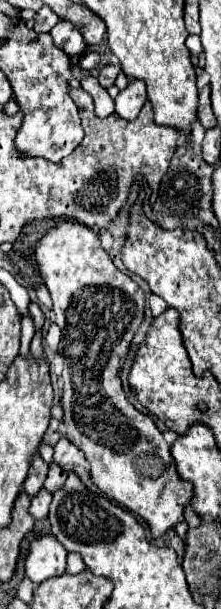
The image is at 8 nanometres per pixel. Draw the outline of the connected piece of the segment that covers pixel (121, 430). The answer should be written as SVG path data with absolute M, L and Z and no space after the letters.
M63 222L51 228L37 244L35 258L51 292L55 324L63 330L59 354L63 356L63 410L65 410L65 436L85 454L91 466L93 484L113 502L123 504L127 510L137 512L149 526L151 536L159 538L177 522L183 520L183 508L191 502L191 484L181 480L163 434L157 430L151 416L139 412L129 404L119 370L121 356L127 356L129 344L133 342L145 310L143 290L123 272L115 268L109 254L101 248L99 234L93 228L81 226L77 222Z

